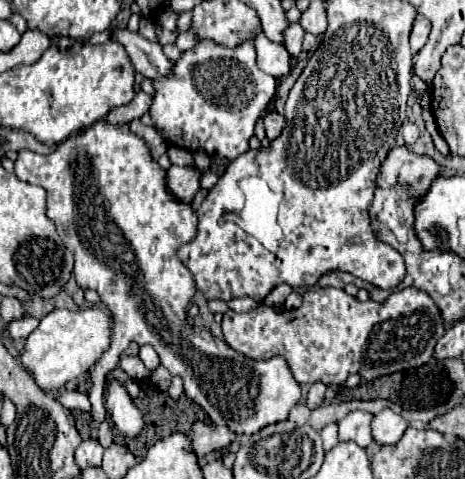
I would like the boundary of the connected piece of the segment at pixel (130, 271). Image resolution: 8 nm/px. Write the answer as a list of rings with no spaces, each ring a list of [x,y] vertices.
[[[101,120],[81,134],[63,140],[57,150],[47,156],[31,150],[19,150],[17,154],[17,178],[29,184],[39,184],[47,190],[47,216],[55,222],[65,246],[75,254],[73,274],[79,288],[95,290],[115,318],[113,344],[91,372],[91,428],[99,428],[107,414],[103,406],[105,372],[117,366],[119,356],[129,342],[137,342],[139,346],[153,346],[161,358],[161,364],[171,374],[183,378],[185,394],[195,400],[217,426],[227,426],[235,434],[251,436],[269,424],[277,424],[289,418],[291,408],[301,402],[301,386],[295,382],[285,358],[275,356],[271,360],[259,362],[235,352],[223,340],[211,336],[209,330],[187,326],[187,304],[195,296],[197,288],[193,274],[177,258],[177,250],[197,236],[197,212],[189,202],[177,200],[175,194],[167,188],[167,172],[151,156],[149,144],[131,132],[129,124],[109,124]]]

